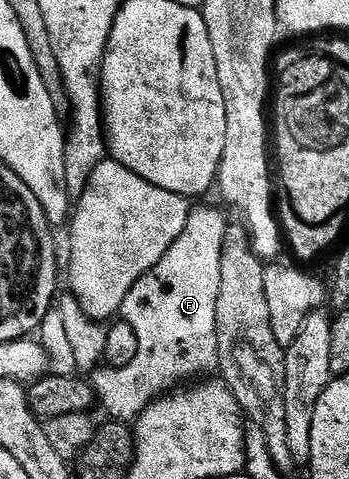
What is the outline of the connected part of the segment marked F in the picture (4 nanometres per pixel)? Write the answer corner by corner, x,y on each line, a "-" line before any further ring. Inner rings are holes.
192,205
183,233
168,248
167,254
128,291
119,314
135,330
139,351
129,366
101,366
91,375
94,395
114,421
134,421
147,405
182,385
179,383
218,369
215,307
223,238
228,225
228,218
219,209

